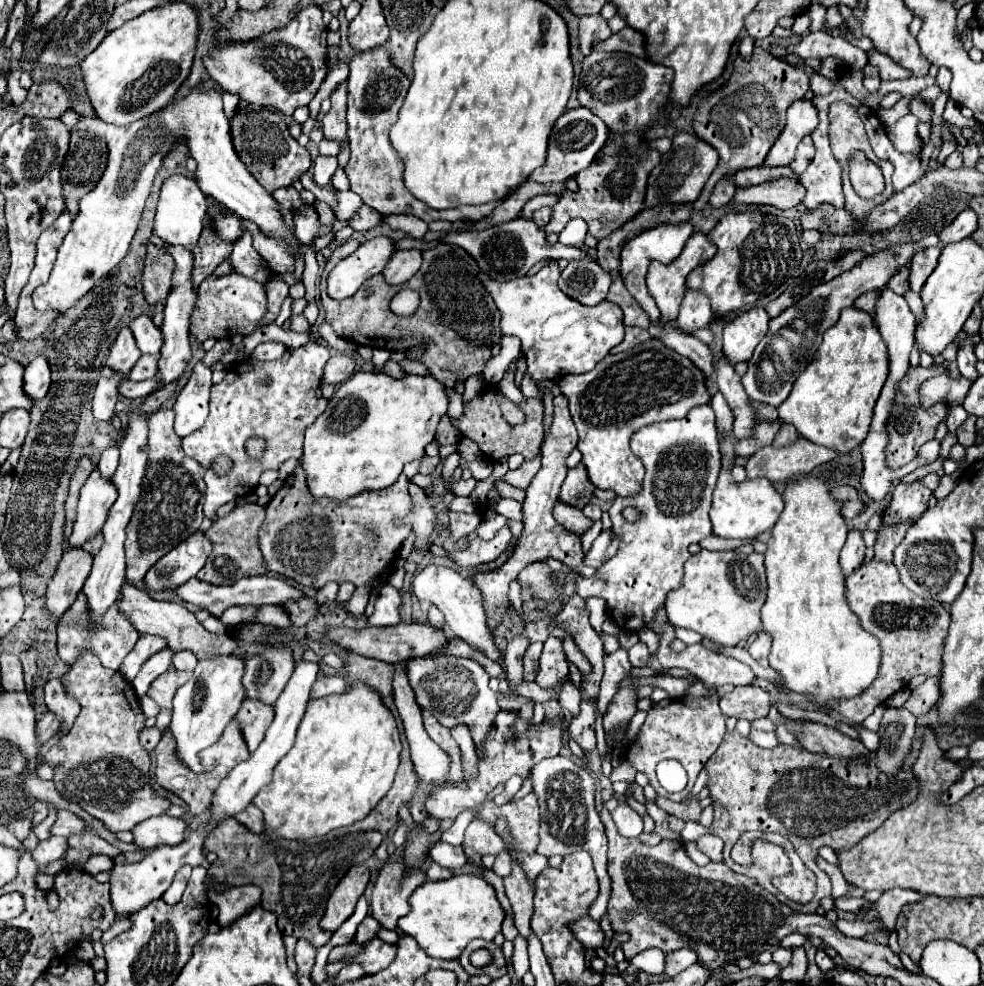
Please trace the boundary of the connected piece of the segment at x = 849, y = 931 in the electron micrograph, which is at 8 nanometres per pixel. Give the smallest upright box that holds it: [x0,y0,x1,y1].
[835,919,884,938]

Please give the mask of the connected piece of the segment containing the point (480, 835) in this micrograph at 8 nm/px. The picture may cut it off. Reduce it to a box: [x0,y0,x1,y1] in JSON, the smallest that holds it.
[463,820,505,856]

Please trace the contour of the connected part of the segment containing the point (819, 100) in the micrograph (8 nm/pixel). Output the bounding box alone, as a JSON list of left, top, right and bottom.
[799,88,859,210]

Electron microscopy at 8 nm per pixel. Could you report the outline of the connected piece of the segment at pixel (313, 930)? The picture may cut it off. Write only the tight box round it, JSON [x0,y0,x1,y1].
[203,818,383,948]

